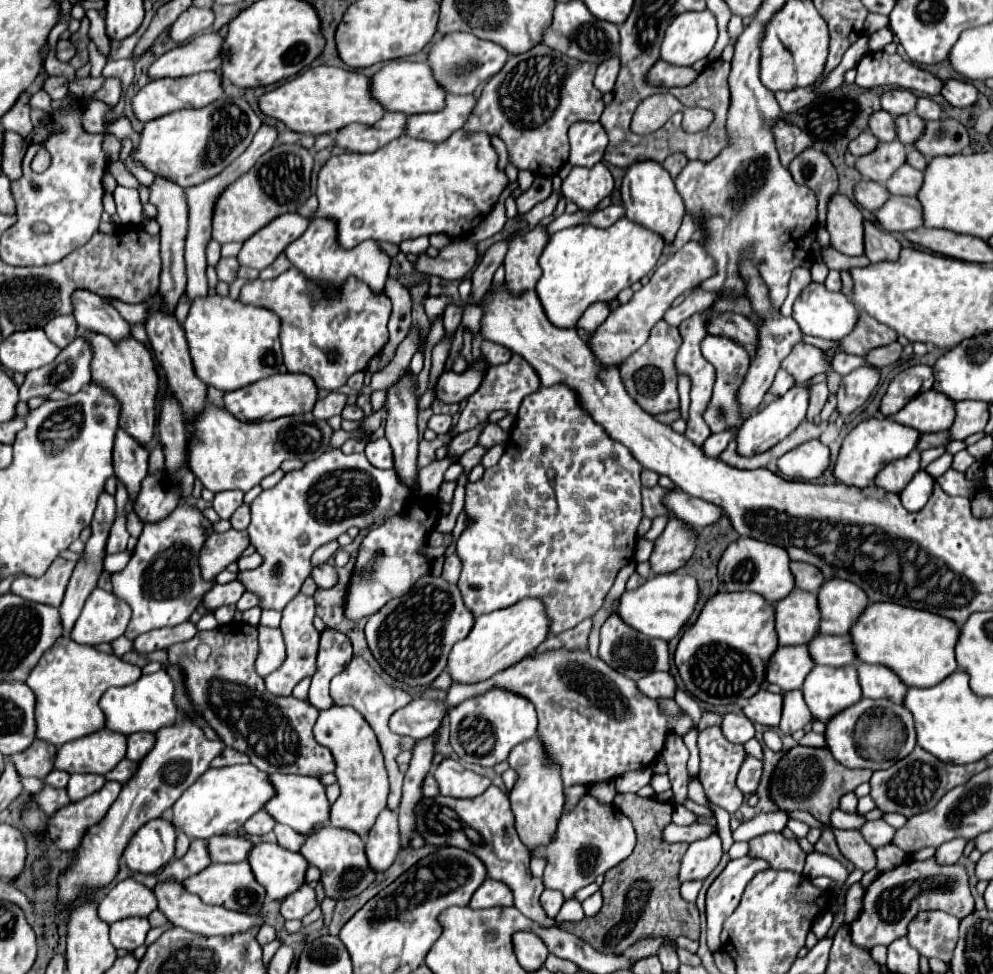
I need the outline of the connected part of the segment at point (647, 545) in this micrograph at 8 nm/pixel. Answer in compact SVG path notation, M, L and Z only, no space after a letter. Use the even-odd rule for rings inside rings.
M641 538L641 540L637 542L637 548L635 548L635 562L645 562L645 560L649 560L651 550L653 550L653 542Z

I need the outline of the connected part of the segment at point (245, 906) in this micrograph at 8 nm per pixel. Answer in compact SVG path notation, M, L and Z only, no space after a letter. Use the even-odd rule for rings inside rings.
M247 862L209 864L203 872L189 876L181 884L183 884L183 888L187 888L187 892L197 894L205 904L215 904L215 906L223 906L223 908L247 912L247 914L259 914L263 900L265 900L265 888L255 880Z

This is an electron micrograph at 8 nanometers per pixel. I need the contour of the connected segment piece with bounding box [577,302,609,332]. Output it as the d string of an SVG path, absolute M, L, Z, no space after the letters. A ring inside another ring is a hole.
M597 302L591 308L585 310L585 324L577 324L577 328L583 328L587 332L593 332L593 328L597 328L597 324L603 324L603 320L607 320L609 316L609 308L605 302Z

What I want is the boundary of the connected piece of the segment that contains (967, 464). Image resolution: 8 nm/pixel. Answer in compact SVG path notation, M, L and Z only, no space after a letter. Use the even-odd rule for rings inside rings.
M961 450L959 454L953 456L953 468L959 472L965 472L965 468L971 468L971 464L975 464L975 462L977 460L967 450Z

